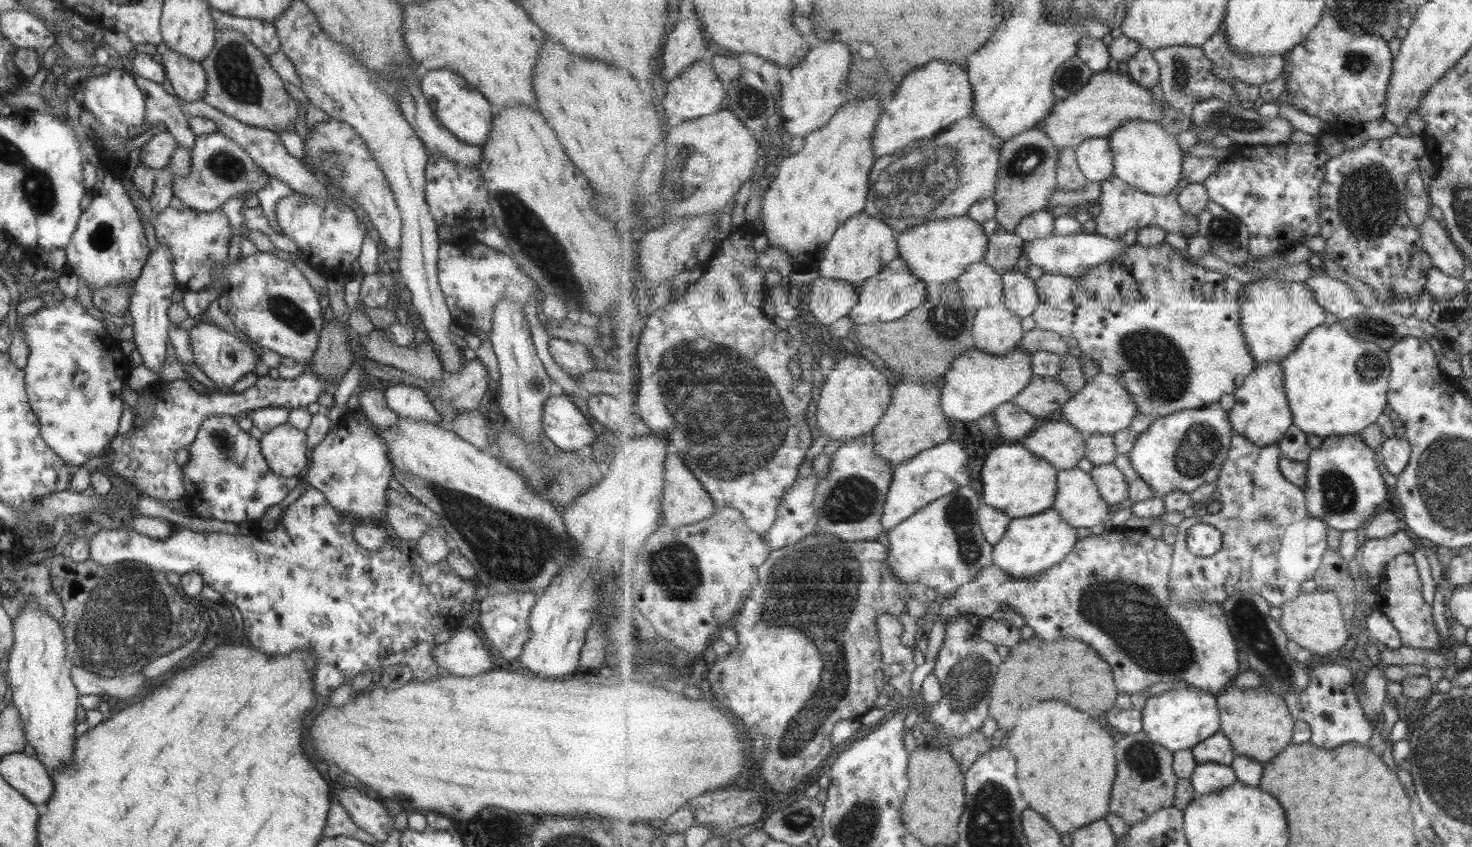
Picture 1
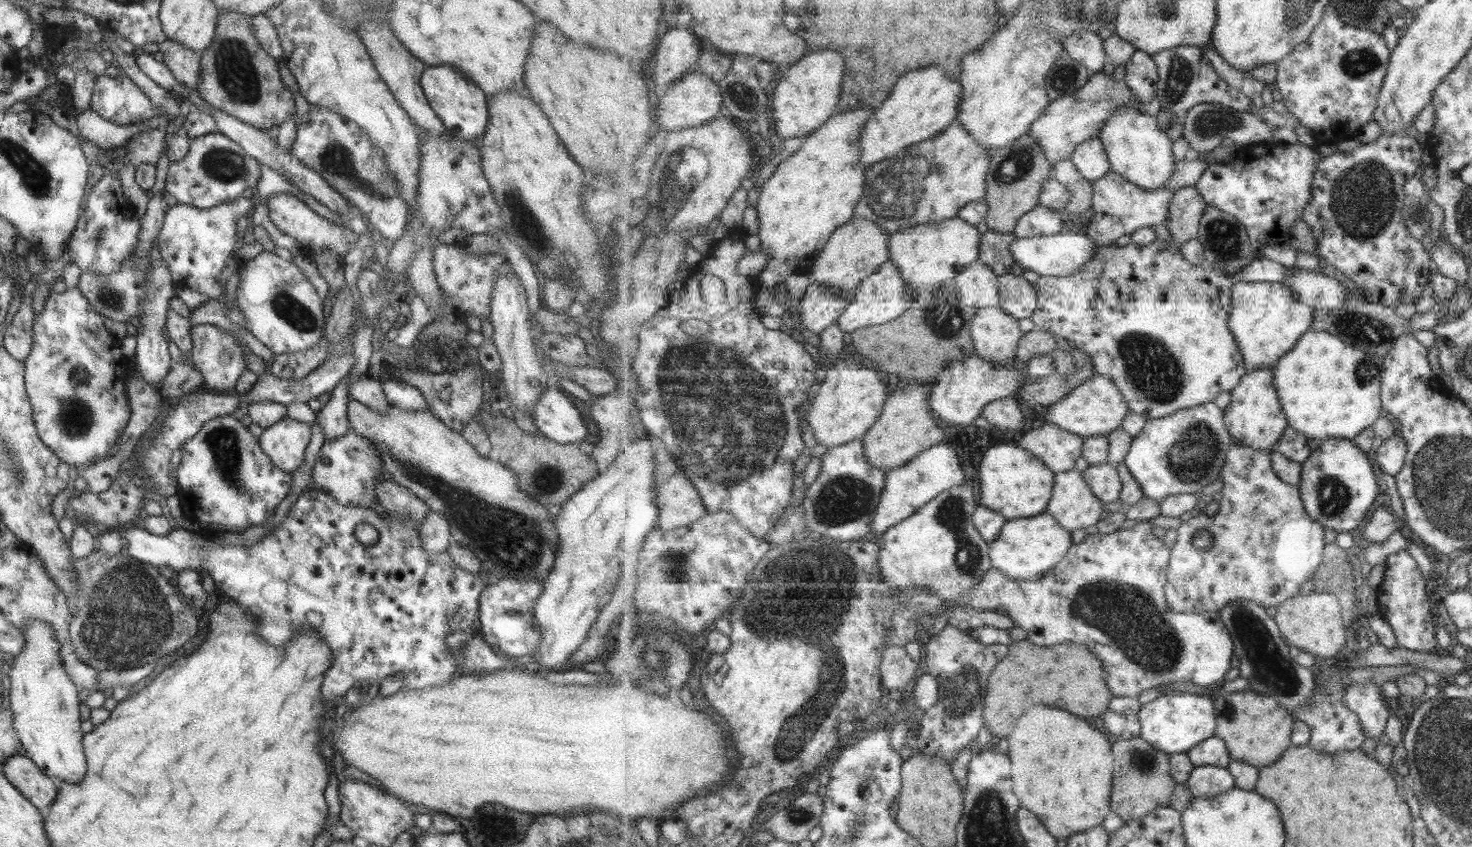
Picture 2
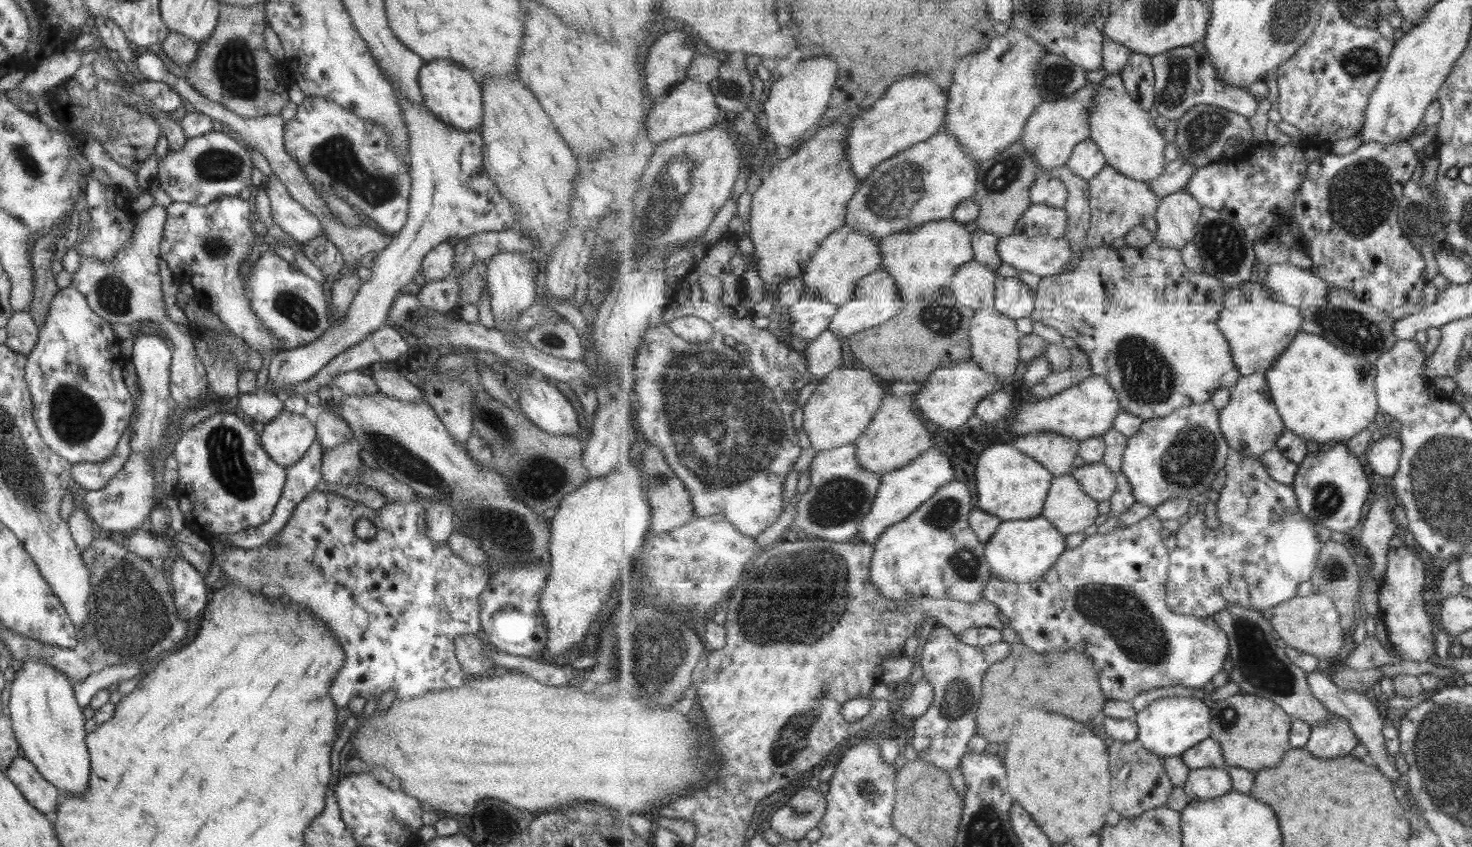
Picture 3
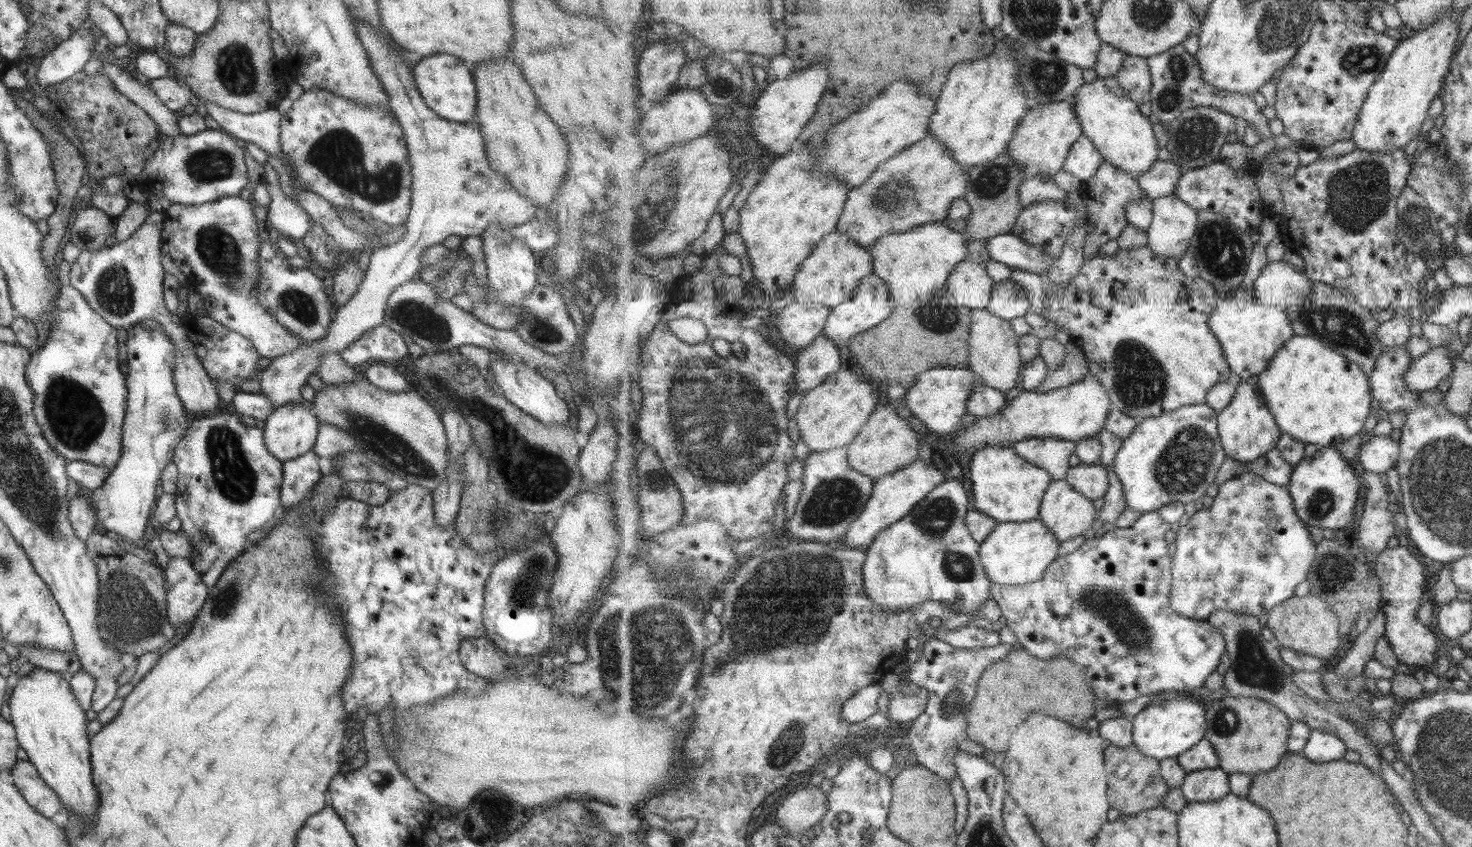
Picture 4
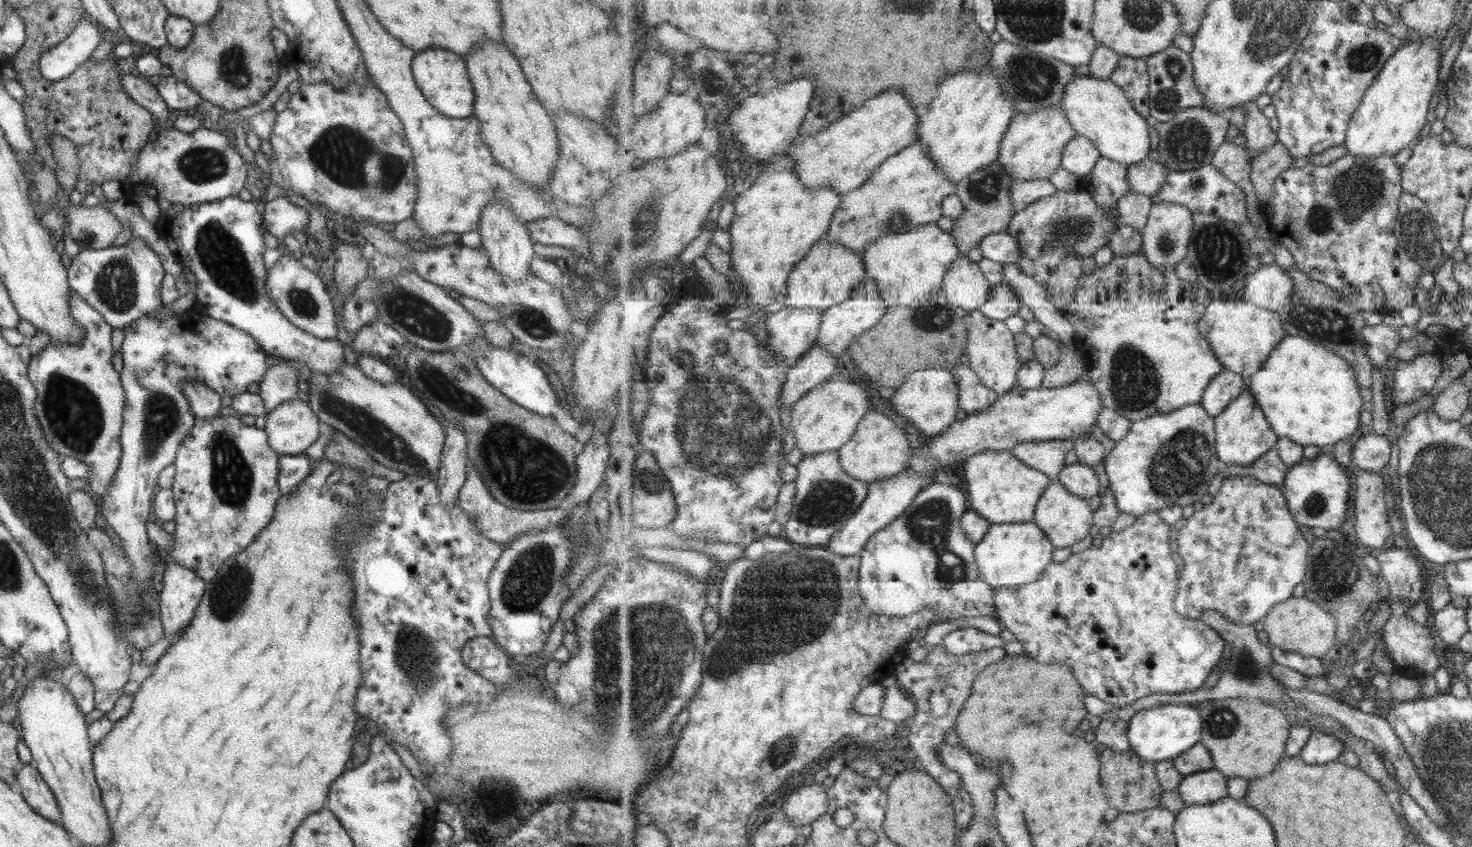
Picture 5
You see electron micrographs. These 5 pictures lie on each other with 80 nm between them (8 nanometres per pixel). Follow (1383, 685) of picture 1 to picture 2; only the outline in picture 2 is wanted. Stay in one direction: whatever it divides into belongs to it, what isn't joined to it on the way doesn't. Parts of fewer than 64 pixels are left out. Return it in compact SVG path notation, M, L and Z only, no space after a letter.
M1371 681L1349 682L1343 697L1344 703L1356 714L1367 738L1381 738L1390 717L1385 697L1381 697L1381 687Z

